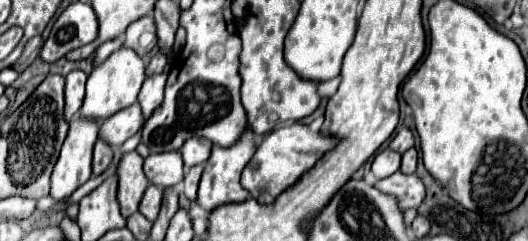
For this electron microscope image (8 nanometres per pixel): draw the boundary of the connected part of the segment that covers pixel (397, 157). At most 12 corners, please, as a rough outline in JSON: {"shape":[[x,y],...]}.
{"shape":[[383,149],[375,155],[371,171],[385,179],[399,171],[401,153]]}

